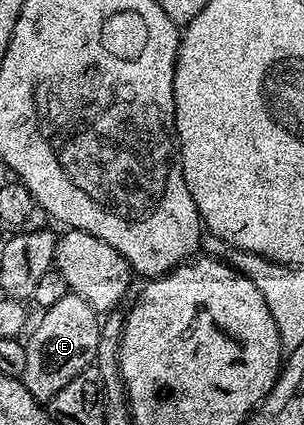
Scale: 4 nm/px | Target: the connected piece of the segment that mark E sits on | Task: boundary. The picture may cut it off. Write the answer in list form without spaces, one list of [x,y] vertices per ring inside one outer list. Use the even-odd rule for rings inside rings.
[[[70,292],[57,304],[44,309],[41,316],[43,319],[36,324],[35,331],[33,326],[25,338],[27,355],[21,381],[40,404],[47,404],[69,384],[69,380],[73,380],[73,376],[98,359],[101,318],[85,299]]]

